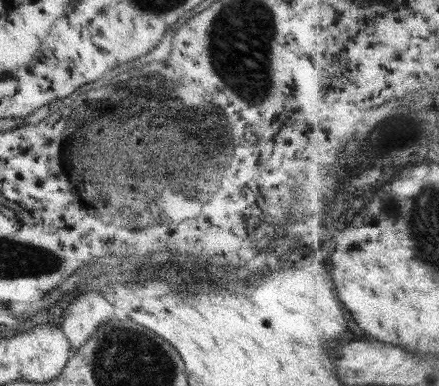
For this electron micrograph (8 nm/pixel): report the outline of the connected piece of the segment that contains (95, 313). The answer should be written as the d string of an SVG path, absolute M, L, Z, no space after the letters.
M87 290L81 292L77 298L73 298L63 314L63 322L59 324L69 339L72 350L77 350L90 336L91 333L101 324L101 320L111 320L113 318L113 306L97 292Z

